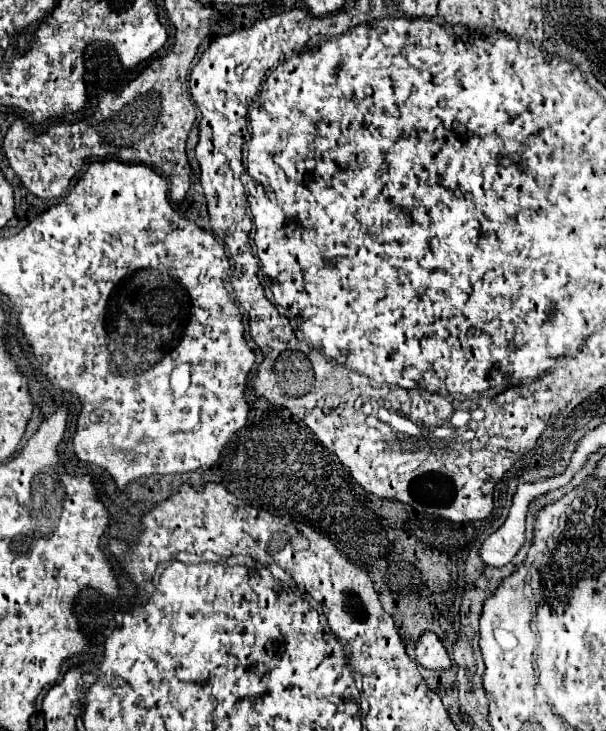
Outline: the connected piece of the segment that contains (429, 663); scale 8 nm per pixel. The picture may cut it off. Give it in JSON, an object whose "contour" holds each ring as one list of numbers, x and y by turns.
{"contour":[[423,632,415,642,415,660,429,670,447,670,451,666,449,654,435,632]]}

